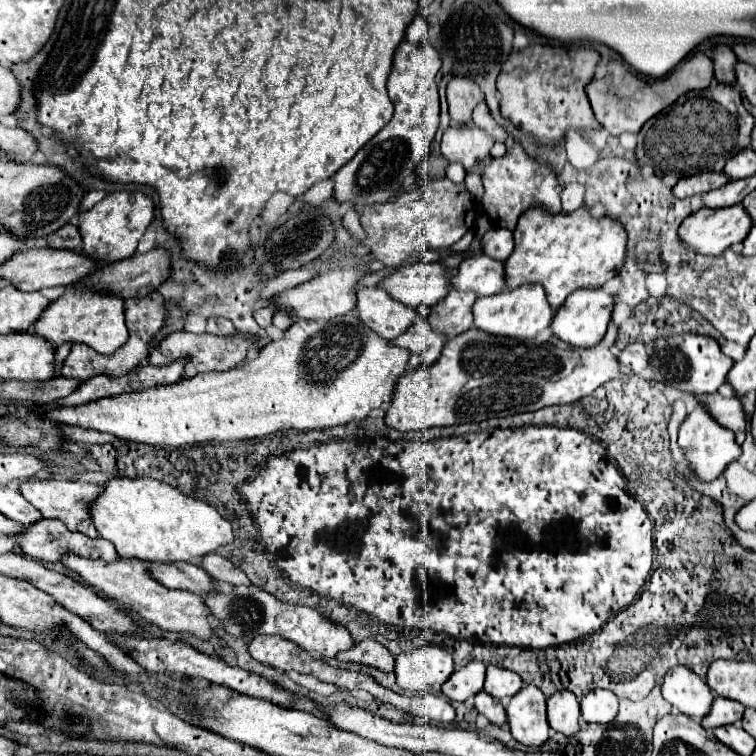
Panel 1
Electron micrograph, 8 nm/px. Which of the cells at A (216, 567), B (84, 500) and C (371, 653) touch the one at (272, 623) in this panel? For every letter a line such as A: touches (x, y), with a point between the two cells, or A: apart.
A: touches (239, 585)
B: apart
C: touches (345, 649)

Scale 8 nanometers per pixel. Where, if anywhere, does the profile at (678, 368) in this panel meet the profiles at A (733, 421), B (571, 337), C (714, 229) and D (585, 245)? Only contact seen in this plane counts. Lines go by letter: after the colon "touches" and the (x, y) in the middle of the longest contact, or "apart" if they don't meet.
A: touches (705, 393)
B: apart
C: apart
D: apart

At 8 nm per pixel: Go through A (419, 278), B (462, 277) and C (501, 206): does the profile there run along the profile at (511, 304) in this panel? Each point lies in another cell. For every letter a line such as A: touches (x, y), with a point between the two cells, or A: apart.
A: apart
B: touches (491, 295)
C: apart

